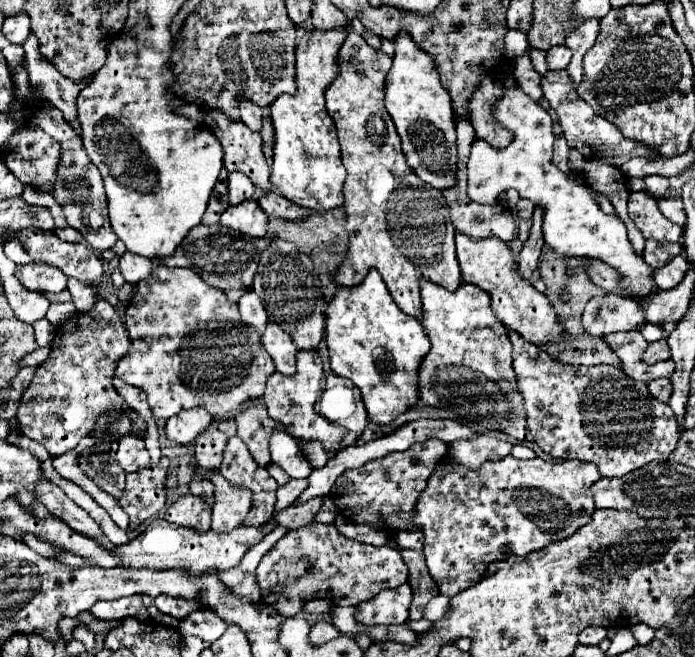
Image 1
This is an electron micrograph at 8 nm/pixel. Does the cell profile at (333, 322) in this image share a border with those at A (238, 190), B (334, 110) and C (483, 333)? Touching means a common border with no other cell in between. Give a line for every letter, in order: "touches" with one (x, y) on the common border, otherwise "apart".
A: apart
B: touches (388, 290)
C: touches (423, 358)

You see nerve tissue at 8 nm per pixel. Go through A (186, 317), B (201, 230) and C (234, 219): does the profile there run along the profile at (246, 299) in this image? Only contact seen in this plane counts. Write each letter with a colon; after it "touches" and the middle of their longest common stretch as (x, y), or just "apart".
A: touches (244, 321)
B: touches (242, 293)
C: apart

